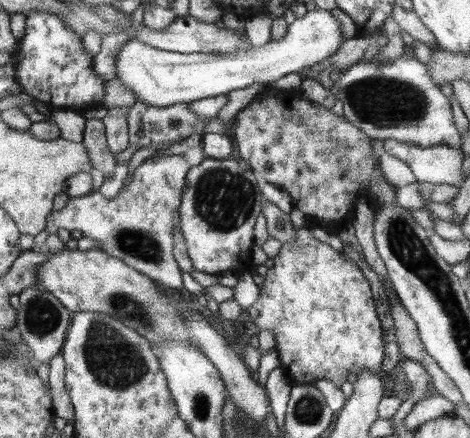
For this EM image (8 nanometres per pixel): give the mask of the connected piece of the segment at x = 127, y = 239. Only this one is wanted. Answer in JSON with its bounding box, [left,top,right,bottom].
[46,155,191,289]

